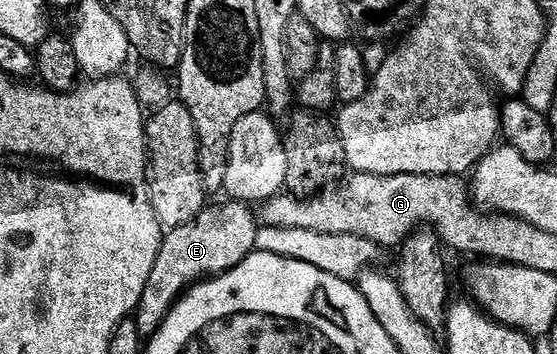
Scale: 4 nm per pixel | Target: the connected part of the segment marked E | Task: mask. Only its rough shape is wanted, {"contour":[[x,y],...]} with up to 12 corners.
{"contour":[[244,202],[165,231],[132,315],[155,334],[189,287],[255,253]]}

